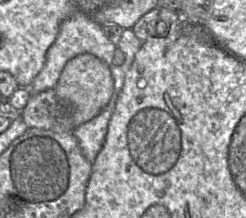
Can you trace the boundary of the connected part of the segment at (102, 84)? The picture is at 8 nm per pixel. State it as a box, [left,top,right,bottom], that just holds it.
[54,53,114,127]

